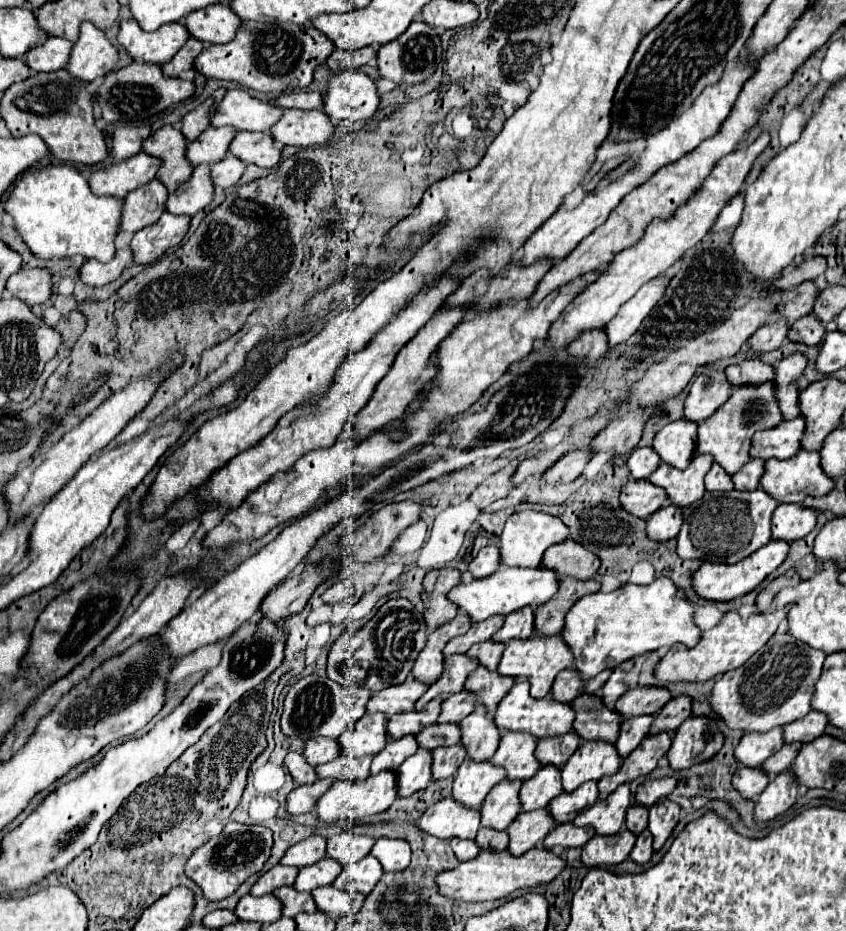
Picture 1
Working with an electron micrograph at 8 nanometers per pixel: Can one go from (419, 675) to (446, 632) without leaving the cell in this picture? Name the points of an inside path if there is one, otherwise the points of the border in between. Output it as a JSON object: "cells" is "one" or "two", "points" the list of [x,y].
{"cells":"one","points":[[429,652]]}

